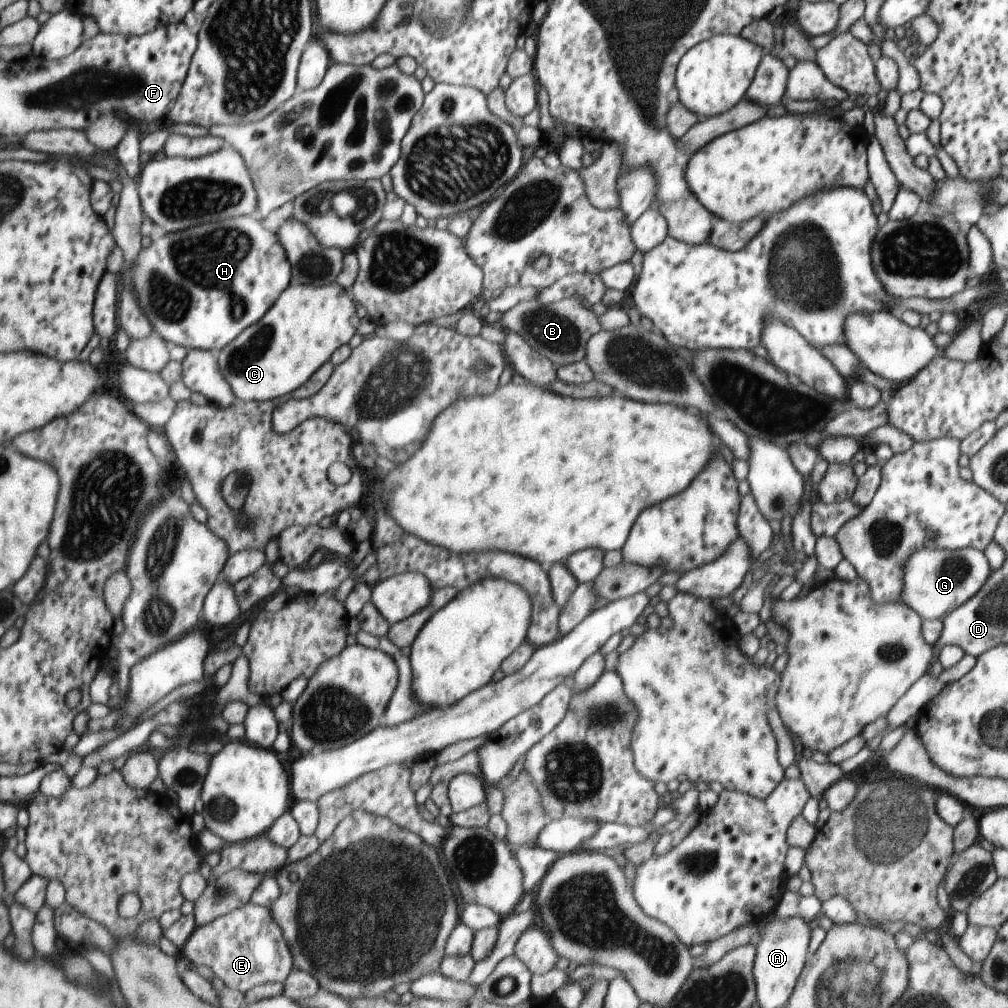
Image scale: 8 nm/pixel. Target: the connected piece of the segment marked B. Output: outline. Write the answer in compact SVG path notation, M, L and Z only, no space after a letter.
M577 296L549 304L539 304L533 299L519 302L504 312L495 326L521 336L535 352L547 358L555 368L582 361L585 356L585 343L601 330L598 318Z

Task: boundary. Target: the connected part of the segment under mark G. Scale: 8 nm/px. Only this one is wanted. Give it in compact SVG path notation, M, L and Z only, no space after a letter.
M919 548L911 552L903 566L903 590L900 601L912 608L922 620L942 620L969 600L989 578L991 566L984 552L975 548L947 551L945 548Z

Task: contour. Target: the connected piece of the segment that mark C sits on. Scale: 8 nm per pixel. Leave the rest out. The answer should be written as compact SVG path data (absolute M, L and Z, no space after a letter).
M338 283L321 286L289 285L259 323L244 330L231 344L218 352L221 372L229 381L234 395L249 402L272 401L283 399L303 387L340 347L349 344L349 338L357 326L355 302L349 298L350 294Z

